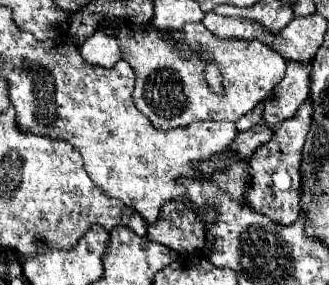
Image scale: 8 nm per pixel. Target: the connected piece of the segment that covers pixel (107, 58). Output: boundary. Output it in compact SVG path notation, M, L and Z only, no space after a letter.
M104 18L100 26L94 30L94 34L86 38L86 42L80 46L80 52L88 64L110 68L120 60L118 34L116 28L110 28L116 26L116 22L116 18Z

